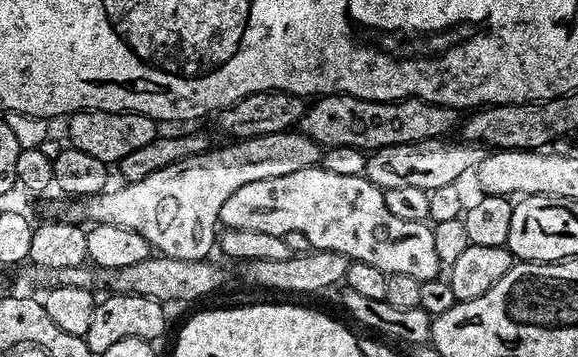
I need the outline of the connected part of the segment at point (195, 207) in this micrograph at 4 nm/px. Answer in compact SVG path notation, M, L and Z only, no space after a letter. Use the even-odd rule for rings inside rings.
M285 130L267 136L237 139L224 144L226 145L220 148L213 147L196 157L185 158L177 161L176 164L152 172L152 176L144 176L144 180L126 182L118 187L115 185L87 198L58 200L62 202L55 204L53 217L59 222L77 222L95 226L116 224L120 228L132 228L132 232L140 232L140 236L148 240L151 248L163 257L205 261L217 245L220 210L237 188L242 188L255 180L275 179L276 176L288 176L289 173L317 166L321 163L323 151L323 147L318 142L301 130Z

